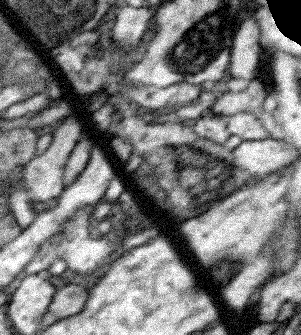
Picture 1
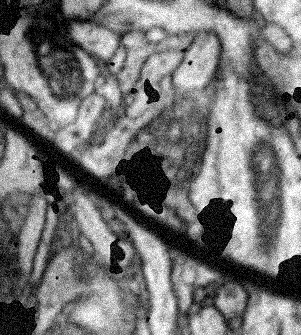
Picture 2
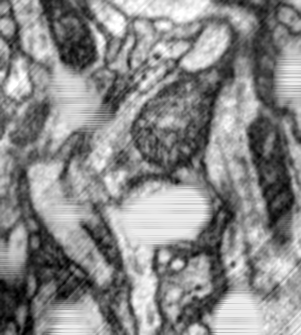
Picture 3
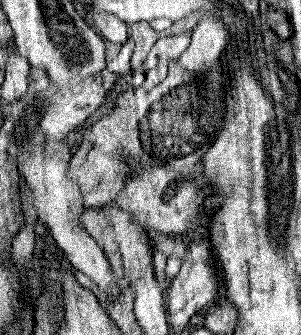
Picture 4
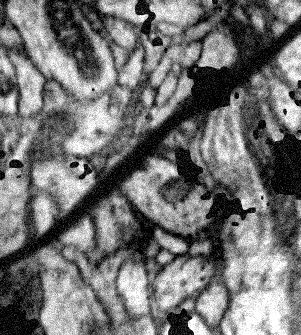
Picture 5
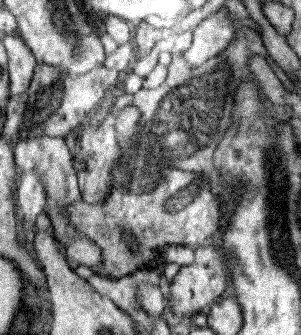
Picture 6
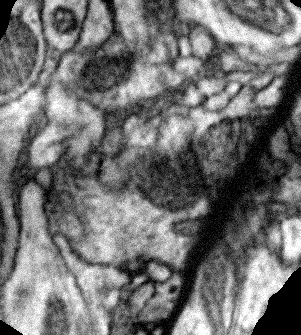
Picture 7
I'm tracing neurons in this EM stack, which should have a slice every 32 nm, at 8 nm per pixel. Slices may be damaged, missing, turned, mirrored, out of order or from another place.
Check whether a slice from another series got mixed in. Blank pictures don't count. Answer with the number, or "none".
none

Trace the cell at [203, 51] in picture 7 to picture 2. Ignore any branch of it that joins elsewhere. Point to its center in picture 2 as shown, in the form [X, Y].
[104, 44]

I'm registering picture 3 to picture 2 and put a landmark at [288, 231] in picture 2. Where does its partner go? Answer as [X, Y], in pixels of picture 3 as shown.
[299, 211]

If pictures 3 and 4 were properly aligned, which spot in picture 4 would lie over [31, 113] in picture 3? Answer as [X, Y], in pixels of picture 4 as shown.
[26, 114]

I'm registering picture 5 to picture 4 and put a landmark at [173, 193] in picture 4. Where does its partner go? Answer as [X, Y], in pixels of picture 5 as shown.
[178, 196]

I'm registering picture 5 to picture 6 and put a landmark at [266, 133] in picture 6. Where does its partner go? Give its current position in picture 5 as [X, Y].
[244, 117]

